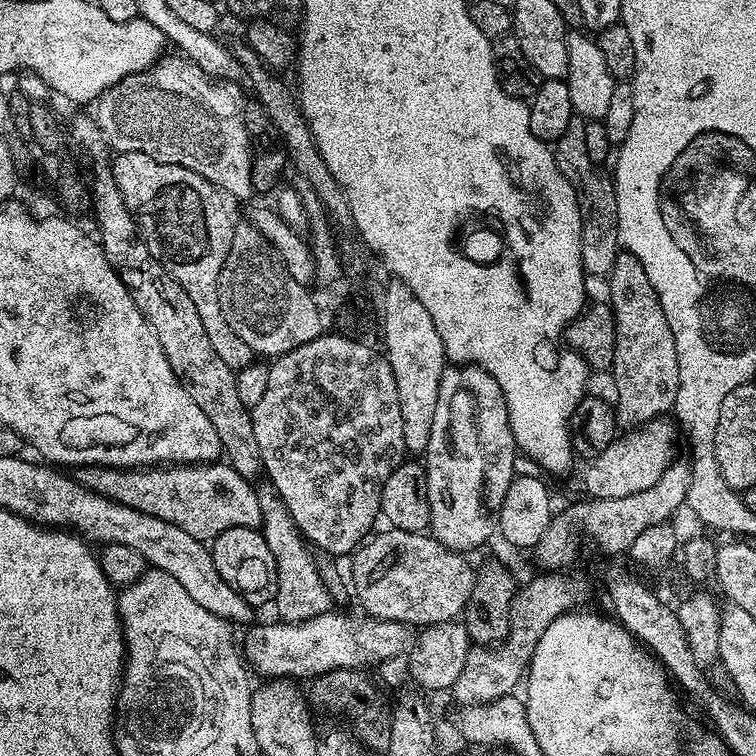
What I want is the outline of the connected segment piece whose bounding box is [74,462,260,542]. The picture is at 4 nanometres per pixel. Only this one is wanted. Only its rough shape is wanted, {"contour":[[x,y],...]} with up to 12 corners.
{"contour":[[227,462],[80,466],[74,479],[211,542],[260,504]]}

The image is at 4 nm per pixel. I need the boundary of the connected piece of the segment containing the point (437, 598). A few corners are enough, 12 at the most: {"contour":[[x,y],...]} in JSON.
{"contour":[[394,527],[355,549],[350,584],[371,617],[455,621],[473,565]]}

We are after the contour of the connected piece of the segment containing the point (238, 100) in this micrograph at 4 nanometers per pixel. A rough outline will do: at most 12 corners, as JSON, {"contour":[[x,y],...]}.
{"contour":[[180,54],[95,101],[117,153],[254,191],[244,92]]}

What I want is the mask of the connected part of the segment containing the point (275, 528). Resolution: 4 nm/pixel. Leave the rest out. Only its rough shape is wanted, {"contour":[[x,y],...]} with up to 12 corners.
{"contour":[[283,503],[260,528],[281,621],[329,611],[315,555]]}

